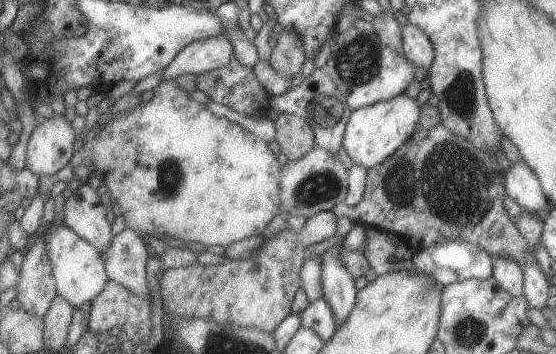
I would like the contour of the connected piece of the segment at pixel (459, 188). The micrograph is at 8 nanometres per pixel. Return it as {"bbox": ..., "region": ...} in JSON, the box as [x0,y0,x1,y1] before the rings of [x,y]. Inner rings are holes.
{"bbox":[329,124,529,264],"region":[[[437,124],[434,128],[417,129],[381,164],[367,168],[364,194],[355,206],[340,202],[329,211],[336,218],[343,216],[354,223],[395,234],[413,251],[421,250],[435,240],[463,240],[483,248],[491,257],[511,256],[513,262],[520,264],[529,246],[503,208],[502,201],[506,196],[503,172],[494,156],[475,148],[469,140],[457,136],[453,130],[447,130],[443,124]]]}

